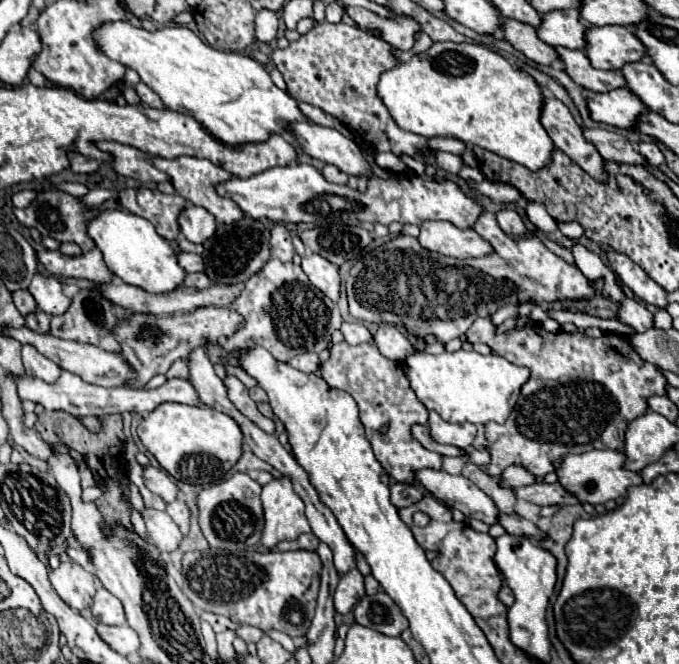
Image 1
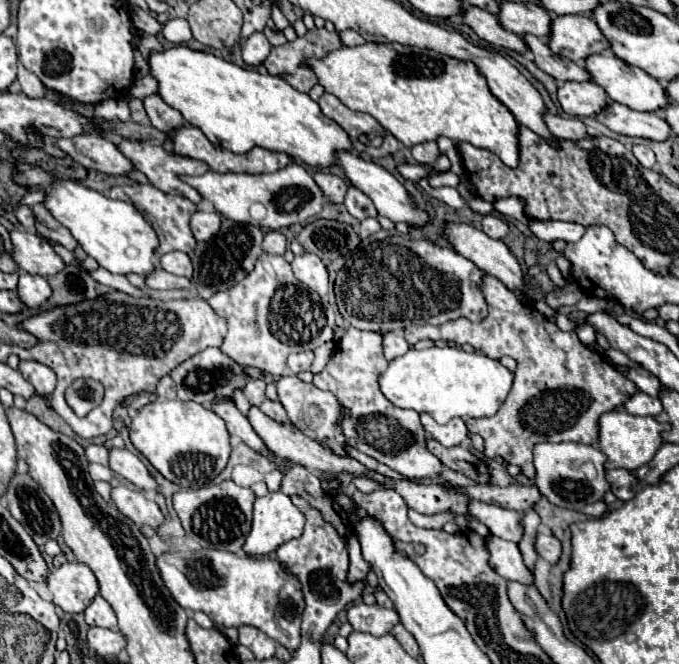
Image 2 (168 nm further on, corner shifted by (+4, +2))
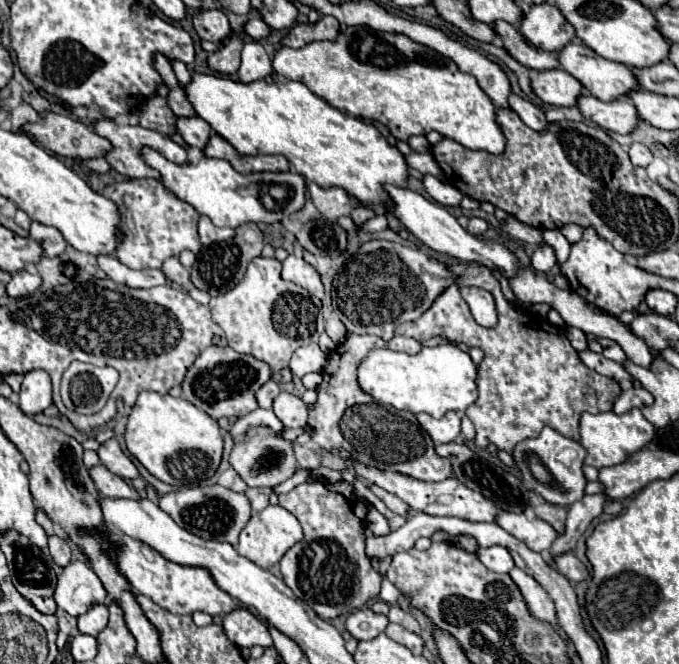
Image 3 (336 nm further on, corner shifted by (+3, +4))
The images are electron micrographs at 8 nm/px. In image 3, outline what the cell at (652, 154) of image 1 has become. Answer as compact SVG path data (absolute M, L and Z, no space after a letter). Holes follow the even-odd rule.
M634 142L632 146L630 146L630 160L632 160L632 164L634 166L642 166L642 168L646 168L650 162L652 162L652 152L644 146L644 144L638 144L638 142Z

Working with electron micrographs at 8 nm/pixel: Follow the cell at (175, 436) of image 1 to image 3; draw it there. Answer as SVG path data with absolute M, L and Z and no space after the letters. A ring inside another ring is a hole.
M144 390L128 414L126 448L158 480L188 488L214 476L222 458L220 426L204 410L184 398Z

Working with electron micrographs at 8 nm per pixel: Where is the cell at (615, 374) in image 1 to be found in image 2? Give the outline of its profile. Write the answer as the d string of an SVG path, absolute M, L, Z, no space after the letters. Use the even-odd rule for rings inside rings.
M485 274L483 276L483 294L489 304L489 316L473 324L467 318L451 320L441 326L409 326L405 328L405 338L413 346L417 340L455 340L457 344L471 344L473 348L479 348L489 358L501 358L511 356L517 360L515 380L513 388L499 408L499 412L491 418L469 418L465 424L469 432L479 434L485 440L485 456L495 458L501 456L507 464L515 464L523 470L527 478L533 478L533 448L541 442L579 442L579 444L597 444L597 420L619 406L623 406L635 392L637 386L619 370L615 368L603 354L597 350L589 350L575 332L563 332L557 328L557 324L549 322L543 314L539 314L533 306L525 306L501 280L495 276Z

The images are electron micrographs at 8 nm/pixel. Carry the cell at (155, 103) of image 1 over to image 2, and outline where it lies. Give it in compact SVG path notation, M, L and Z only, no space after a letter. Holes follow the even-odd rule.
M149 94L149 96L145 96L143 102L145 102L145 110L147 110L147 116L149 116L151 124L157 130L171 132L171 130L185 124L183 116L177 110L173 110L169 104L165 104L159 94Z

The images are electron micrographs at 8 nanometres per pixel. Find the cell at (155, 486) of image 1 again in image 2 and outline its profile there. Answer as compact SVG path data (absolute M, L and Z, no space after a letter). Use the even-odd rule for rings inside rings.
M111 448L109 450L109 466L115 472L115 476L121 476L135 484L139 490L157 490L159 484L149 474L149 468L129 450Z

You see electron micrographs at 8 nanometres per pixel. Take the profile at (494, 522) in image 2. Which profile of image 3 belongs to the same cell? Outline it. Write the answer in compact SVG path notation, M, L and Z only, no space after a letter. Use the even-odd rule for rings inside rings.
M502 512L496 520L506 532L522 540L530 550L542 554L550 550L552 542L558 538L558 532L544 520L534 518L528 520L524 514L514 514L514 512Z

